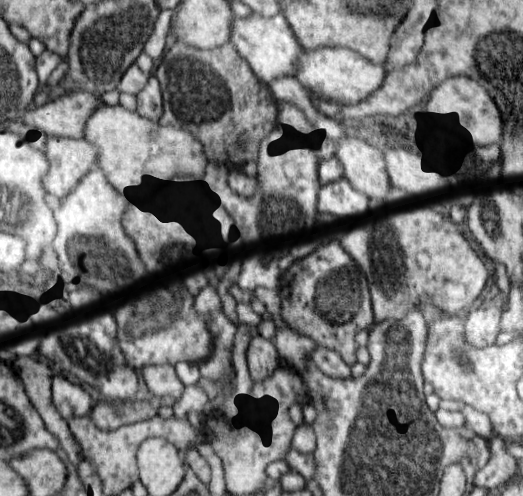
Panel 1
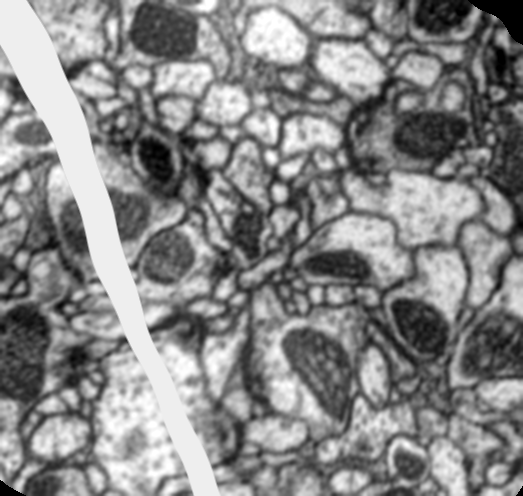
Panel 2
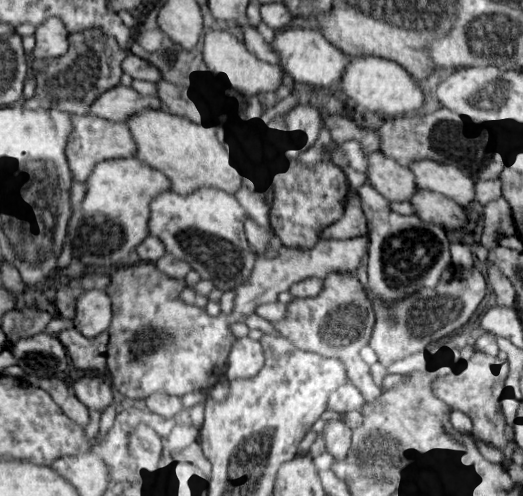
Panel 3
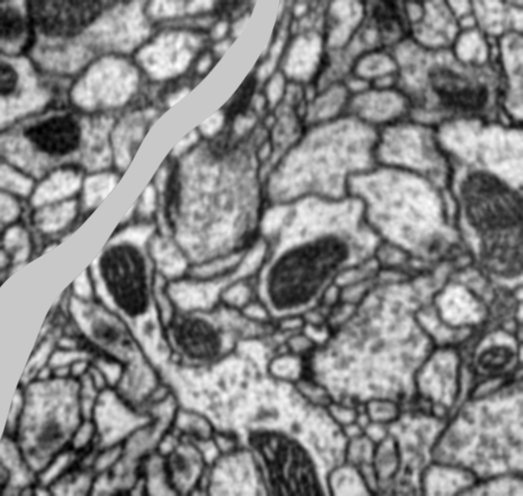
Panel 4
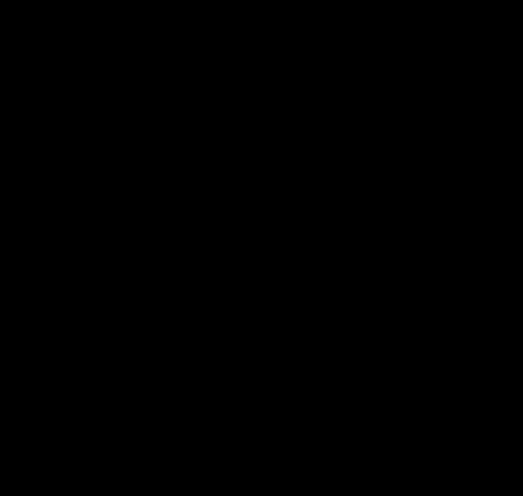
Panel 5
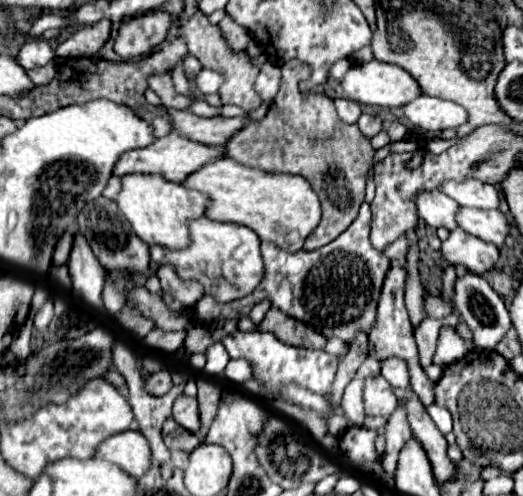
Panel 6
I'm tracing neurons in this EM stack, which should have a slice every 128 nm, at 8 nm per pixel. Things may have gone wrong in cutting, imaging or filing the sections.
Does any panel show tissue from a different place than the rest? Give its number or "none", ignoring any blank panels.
none

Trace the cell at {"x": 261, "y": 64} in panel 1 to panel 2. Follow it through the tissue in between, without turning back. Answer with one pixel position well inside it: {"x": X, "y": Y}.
{"x": 353, "y": 71}

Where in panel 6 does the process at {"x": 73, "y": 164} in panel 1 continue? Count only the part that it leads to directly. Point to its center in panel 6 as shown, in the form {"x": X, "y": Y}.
{"x": 171, "y": 156}

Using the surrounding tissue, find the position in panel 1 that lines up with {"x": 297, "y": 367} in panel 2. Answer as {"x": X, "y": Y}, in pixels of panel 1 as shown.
{"x": 175, "y": 328}

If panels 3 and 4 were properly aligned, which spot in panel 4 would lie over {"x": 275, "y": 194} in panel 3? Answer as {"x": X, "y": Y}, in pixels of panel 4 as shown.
{"x": 250, "y": 198}

